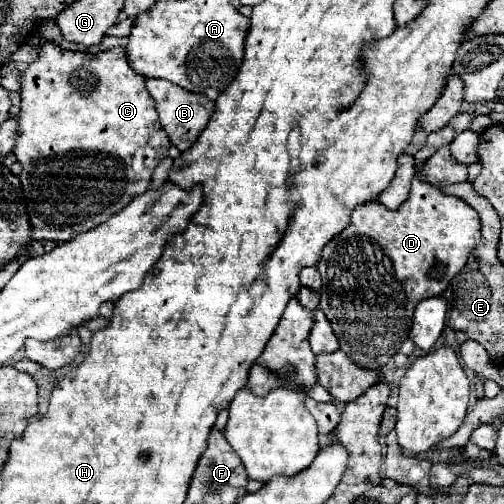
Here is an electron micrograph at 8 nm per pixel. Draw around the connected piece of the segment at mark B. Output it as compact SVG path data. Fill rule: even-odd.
M147 79L147 91L149 91L151 99L155 101L155 109L159 113L161 127L169 135L171 143L179 151L187 151L195 143L199 133L205 129L209 115L213 113L213 107L215 107L213 101L199 93L187 93L185 89L179 89L177 85L173 85L171 81L165 81L165 79Z

